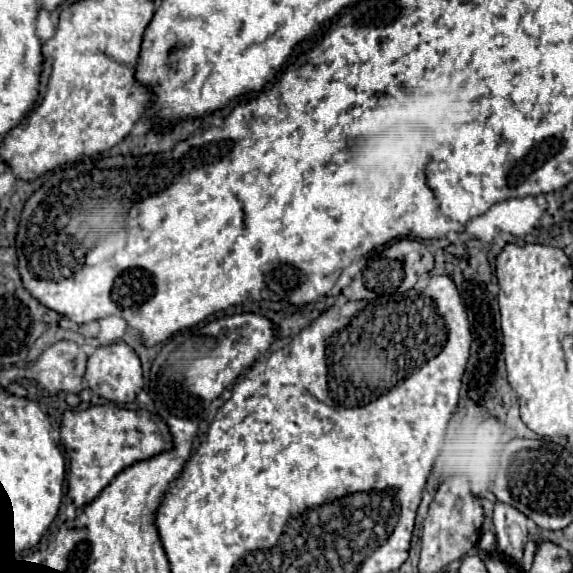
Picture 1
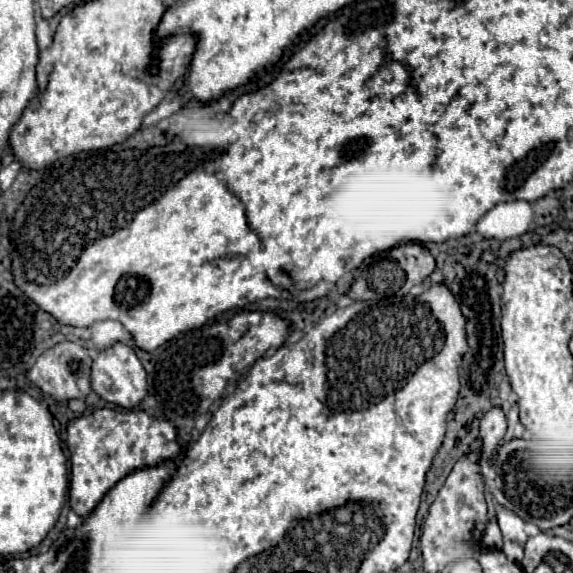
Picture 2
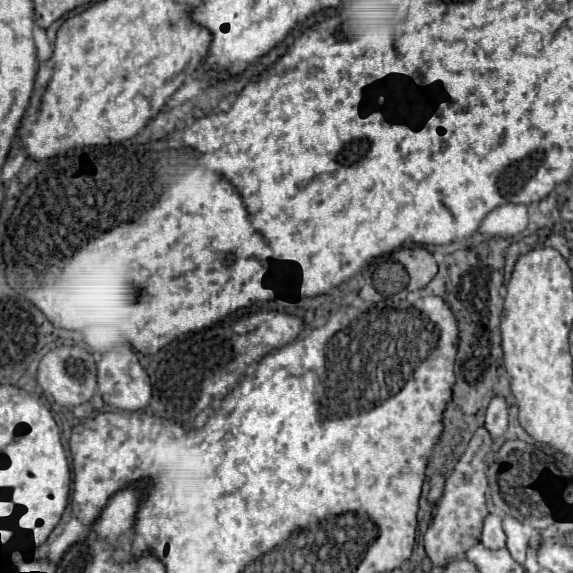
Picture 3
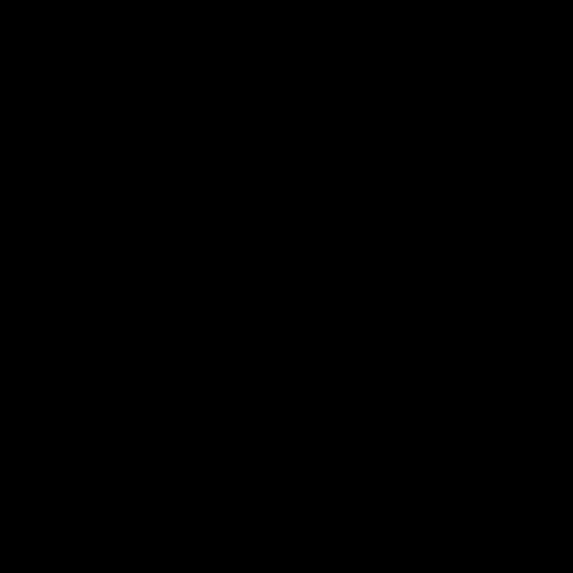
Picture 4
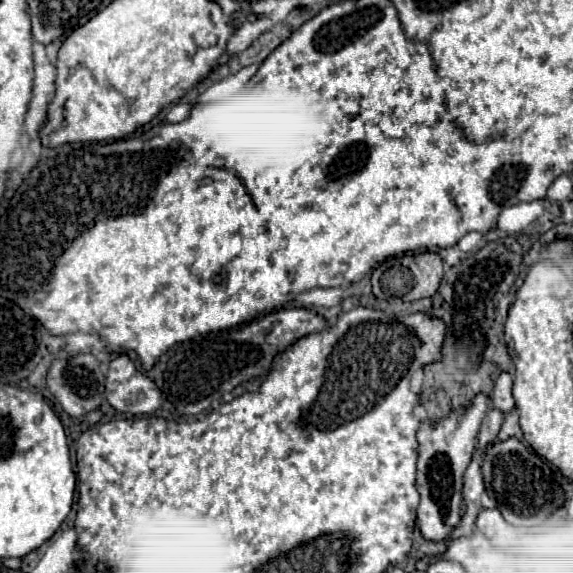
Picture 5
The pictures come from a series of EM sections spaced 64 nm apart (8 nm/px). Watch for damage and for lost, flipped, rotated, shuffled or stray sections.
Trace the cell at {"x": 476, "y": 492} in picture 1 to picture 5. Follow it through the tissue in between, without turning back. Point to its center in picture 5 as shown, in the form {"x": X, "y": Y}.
{"x": 502, "y": 398}

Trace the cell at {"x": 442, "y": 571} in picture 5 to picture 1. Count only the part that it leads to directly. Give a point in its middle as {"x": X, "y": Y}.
{"x": 473, "y": 571}

